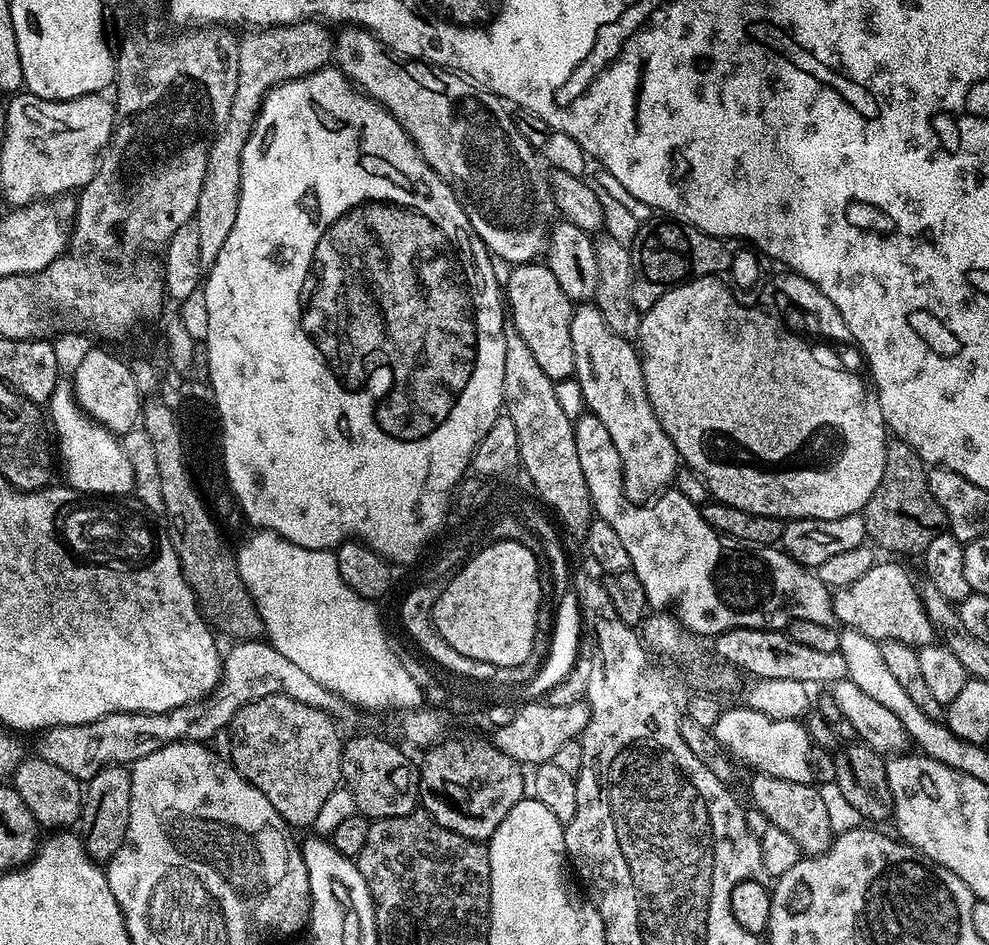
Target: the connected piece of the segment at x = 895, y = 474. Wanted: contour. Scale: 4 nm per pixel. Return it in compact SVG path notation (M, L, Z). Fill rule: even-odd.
M892 442L884 449L884 473L878 490L862 513L868 531L868 540L877 549L885 548L888 552L897 552L900 556L919 557L948 527L948 519L934 502L928 485L928 468L920 455L908 444Z

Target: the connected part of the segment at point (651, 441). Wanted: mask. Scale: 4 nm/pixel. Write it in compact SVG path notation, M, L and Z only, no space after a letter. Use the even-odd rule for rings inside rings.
M592 302L581 303L573 311L570 340L574 342L574 378L580 383L587 411L606 426L610 442L622 458L624 492L634 504L657 499L673 487L678 457L674 442L662 430L648 401L637 345L618 338Z

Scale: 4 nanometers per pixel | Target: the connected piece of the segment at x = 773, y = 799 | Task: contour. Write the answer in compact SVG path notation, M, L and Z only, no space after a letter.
M763 774L753 775L751 807L762 810L773 828L790 834L798 842L804 856L820 856L832 847L834 833L830 818L826 815L826 806L822 803L819 787L807 784L803 779L790 782L786 778L774 778Z

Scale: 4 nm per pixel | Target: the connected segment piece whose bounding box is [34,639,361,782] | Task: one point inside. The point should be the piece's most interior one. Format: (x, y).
(252, 669)

